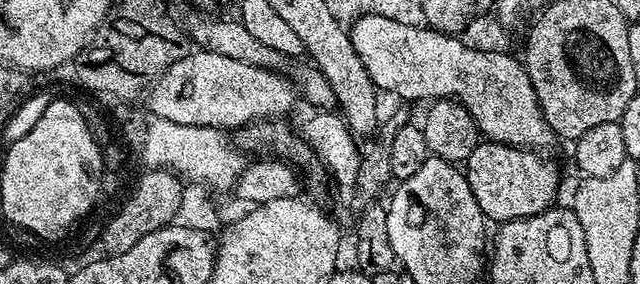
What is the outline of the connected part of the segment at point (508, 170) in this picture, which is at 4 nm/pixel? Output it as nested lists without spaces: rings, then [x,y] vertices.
[[[478,141],[475,152],[463,164],[463,173],[479,208],[485,213],[490,223],[500,224],[519,220],[527,216],[535,216],[539,212],[550,209],[557,198],[557,185],[561,178],[557,175],[557,166],[549,158],[544,158],[544,153],[533,148],[523,146],[508,146],[502,142]]]

